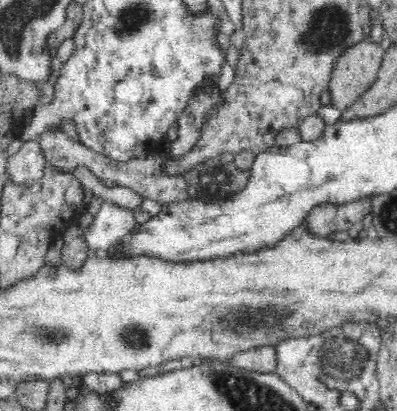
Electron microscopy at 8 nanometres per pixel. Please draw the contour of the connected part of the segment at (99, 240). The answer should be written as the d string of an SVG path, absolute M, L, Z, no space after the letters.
M103 203L93 222L83 229L83 240L90 253L110 251L122 243L122 237L130 234L136 220L133 212Z

